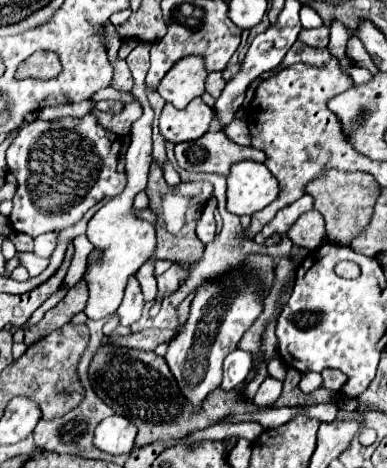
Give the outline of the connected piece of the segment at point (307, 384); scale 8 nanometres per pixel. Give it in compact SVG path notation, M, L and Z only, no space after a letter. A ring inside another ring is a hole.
M318 372L302 374L302 380L300 380L300 390L302 392L314 392L320 386L322 386L322 376Z

